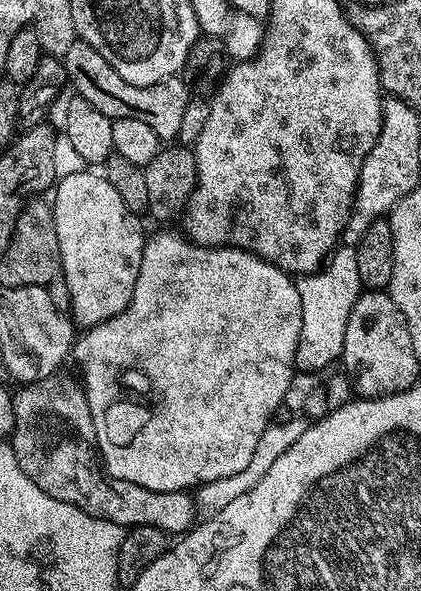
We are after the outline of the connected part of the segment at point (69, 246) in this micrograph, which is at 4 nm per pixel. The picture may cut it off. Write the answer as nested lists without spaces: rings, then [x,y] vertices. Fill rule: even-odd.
[[[90,169],[78,170],[76,174],[64,174],[54,187],[53,209],[57,244],[61,248],[61,282],[67,285],[71,297],[69,314],[80,327],[90,328],[121,313],[131,302],[137,276],[141,272],[141,256],[145,233],[140,215],[134,214],[121,200],[120,193],[102,173],[90,174]]]

